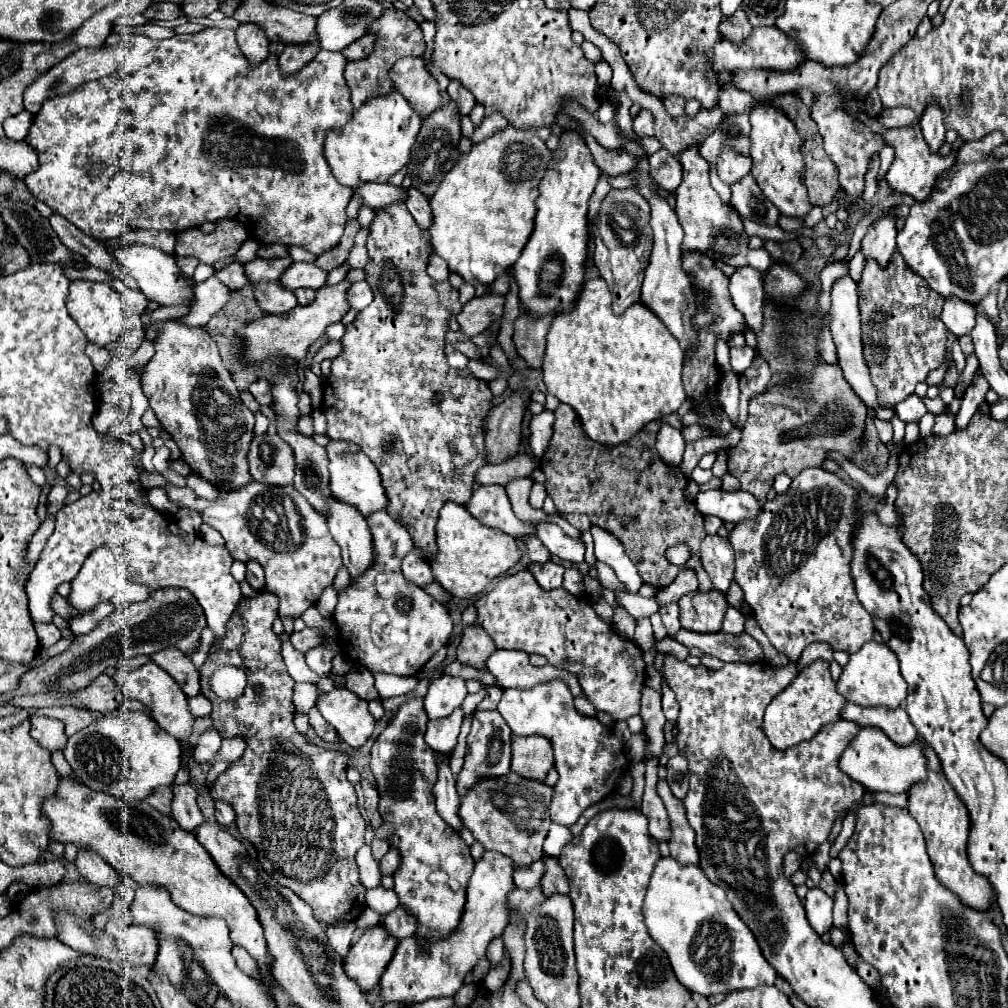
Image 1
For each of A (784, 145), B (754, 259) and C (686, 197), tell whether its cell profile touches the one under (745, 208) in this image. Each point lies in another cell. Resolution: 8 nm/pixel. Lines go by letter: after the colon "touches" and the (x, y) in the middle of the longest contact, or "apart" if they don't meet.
A: touches (765, 195)
B: apart
C: touches (735, 211)

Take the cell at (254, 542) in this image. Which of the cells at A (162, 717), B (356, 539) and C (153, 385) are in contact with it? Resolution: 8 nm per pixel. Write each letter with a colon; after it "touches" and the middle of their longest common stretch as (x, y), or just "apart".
A: apart
B: touches (334, 539)
C: touches (238, 489)

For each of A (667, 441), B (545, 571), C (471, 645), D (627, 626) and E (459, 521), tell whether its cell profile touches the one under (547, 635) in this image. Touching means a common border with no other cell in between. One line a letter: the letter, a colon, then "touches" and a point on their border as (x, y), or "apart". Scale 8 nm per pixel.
A: apart
B: touches (539, 584)
C: touches (487, 634)
D: touches (619, 635)
E: touches (489, 588)

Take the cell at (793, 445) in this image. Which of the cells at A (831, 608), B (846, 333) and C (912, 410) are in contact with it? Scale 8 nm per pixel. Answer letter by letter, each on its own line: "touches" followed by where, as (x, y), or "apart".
A: touches (804, 469)
B: touches (850, 385)
C: apart

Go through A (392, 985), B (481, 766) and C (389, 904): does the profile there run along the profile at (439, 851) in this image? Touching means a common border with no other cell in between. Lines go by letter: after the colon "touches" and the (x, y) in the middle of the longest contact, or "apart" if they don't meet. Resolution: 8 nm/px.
A: touches (461, 918)
B: apart
C: touches (397, 896)

